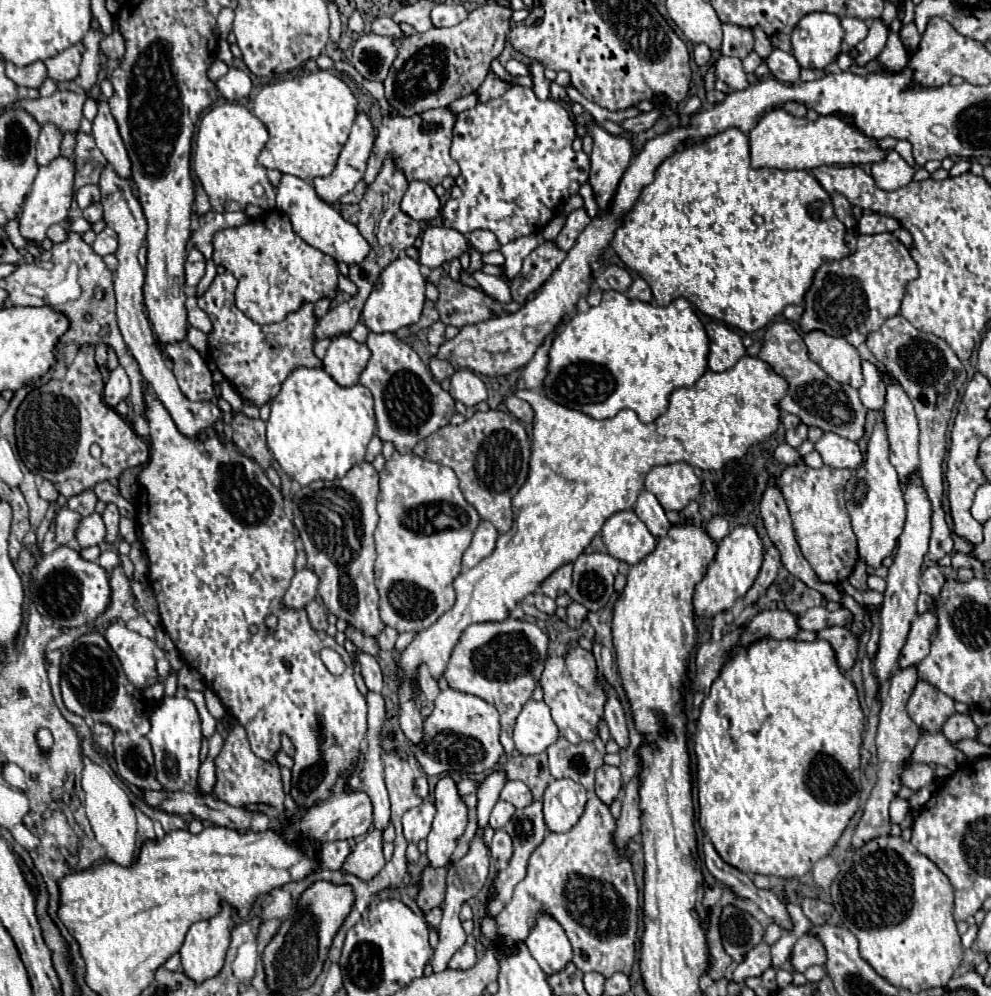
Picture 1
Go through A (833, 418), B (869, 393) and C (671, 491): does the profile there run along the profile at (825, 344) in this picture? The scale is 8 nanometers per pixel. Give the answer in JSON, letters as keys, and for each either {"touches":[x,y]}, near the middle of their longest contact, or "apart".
{"A":{"touches":[822,368]},"B":{"touches":[861,374]},"C":"apart"}

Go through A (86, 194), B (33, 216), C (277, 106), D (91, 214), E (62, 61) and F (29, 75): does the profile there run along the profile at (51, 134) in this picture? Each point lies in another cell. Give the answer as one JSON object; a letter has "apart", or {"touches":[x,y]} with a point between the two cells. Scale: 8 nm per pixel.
{"A":"apart","B":{"touches":[50,162]},"C":"apart","D":"apart","E":"apart","F":"apart"}

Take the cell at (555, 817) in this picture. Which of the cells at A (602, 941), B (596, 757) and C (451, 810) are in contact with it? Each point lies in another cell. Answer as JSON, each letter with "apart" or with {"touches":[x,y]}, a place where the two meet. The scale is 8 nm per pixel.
{"A":{"touches":[575,823]},"B":{"touches":[573,780]},"C":"apart"}

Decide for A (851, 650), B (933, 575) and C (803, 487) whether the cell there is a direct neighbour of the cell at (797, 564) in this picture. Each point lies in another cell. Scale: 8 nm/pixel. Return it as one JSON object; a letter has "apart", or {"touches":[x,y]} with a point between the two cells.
{"A":{"touches":[853,631]},"B":"apart","C":{"touches":[795,537]}}

